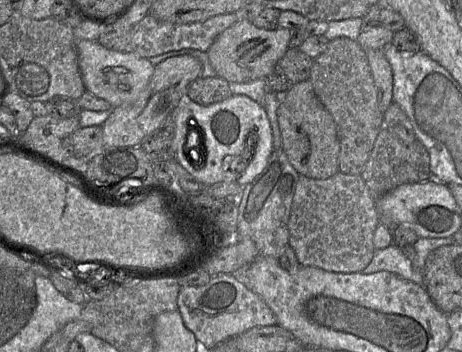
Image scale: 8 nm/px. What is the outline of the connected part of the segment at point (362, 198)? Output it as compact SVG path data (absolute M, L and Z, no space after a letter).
M337 172L325 180L300 176L292 200L288 221L288 245L294 250L300 266L312 266L335 273L358 273L372 260L373 236L379 224L379 212L361 175Z

